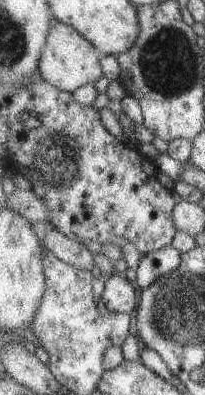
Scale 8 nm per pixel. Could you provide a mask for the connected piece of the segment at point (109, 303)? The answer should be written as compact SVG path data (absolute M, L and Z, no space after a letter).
M115 271L105 277L102 298L108 311L115 314L128 314L137 309L138 293L136 293L134 285L123 274Z

